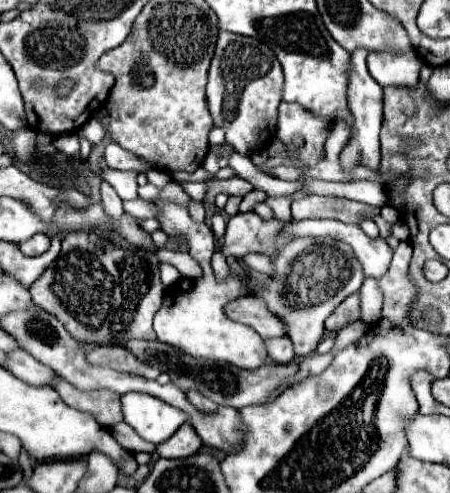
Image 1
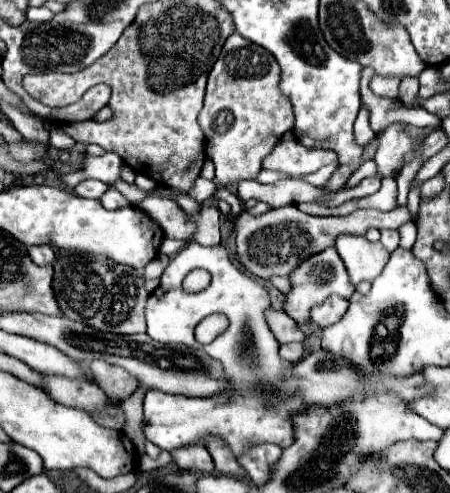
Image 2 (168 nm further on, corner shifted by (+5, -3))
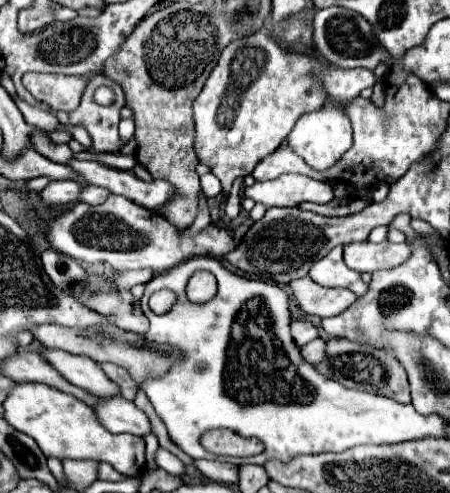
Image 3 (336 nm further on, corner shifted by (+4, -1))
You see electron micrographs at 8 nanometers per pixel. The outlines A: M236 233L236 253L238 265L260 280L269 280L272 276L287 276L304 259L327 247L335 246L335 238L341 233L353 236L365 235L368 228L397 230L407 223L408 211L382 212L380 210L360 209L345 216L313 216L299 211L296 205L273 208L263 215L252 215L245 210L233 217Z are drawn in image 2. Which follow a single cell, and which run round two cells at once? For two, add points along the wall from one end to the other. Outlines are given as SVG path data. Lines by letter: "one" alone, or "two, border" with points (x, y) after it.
A: one

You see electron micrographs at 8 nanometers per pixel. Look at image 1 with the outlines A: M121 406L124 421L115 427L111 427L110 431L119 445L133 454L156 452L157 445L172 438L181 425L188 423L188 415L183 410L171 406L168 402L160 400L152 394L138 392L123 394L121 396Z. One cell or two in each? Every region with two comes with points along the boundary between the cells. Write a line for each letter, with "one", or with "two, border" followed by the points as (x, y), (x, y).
A: two, border (124, 421), (142, 437), (156, 445)

